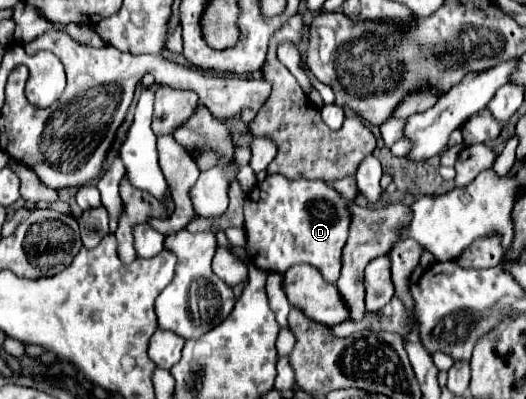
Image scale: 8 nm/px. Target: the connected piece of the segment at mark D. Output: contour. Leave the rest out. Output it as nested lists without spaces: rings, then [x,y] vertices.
[[[268,175],[262,183],[258,183],[246,197],[244,203],[244,231],[246,231],[246,253],[250,259],[256,257],[256,267],[268,273],[282,273],[292,265],[308,263],[316,267],[322,277],[328,283],[336,283],[340,277],[340,261],[342,261],[342,249],[348,239],[348,227],[350,227],[352,215],[348,211],[348,199],[344,199],[336,189],[332,189],[326,181],[308,181],[308,179],[296,179],[290,181],[282,175]]]

